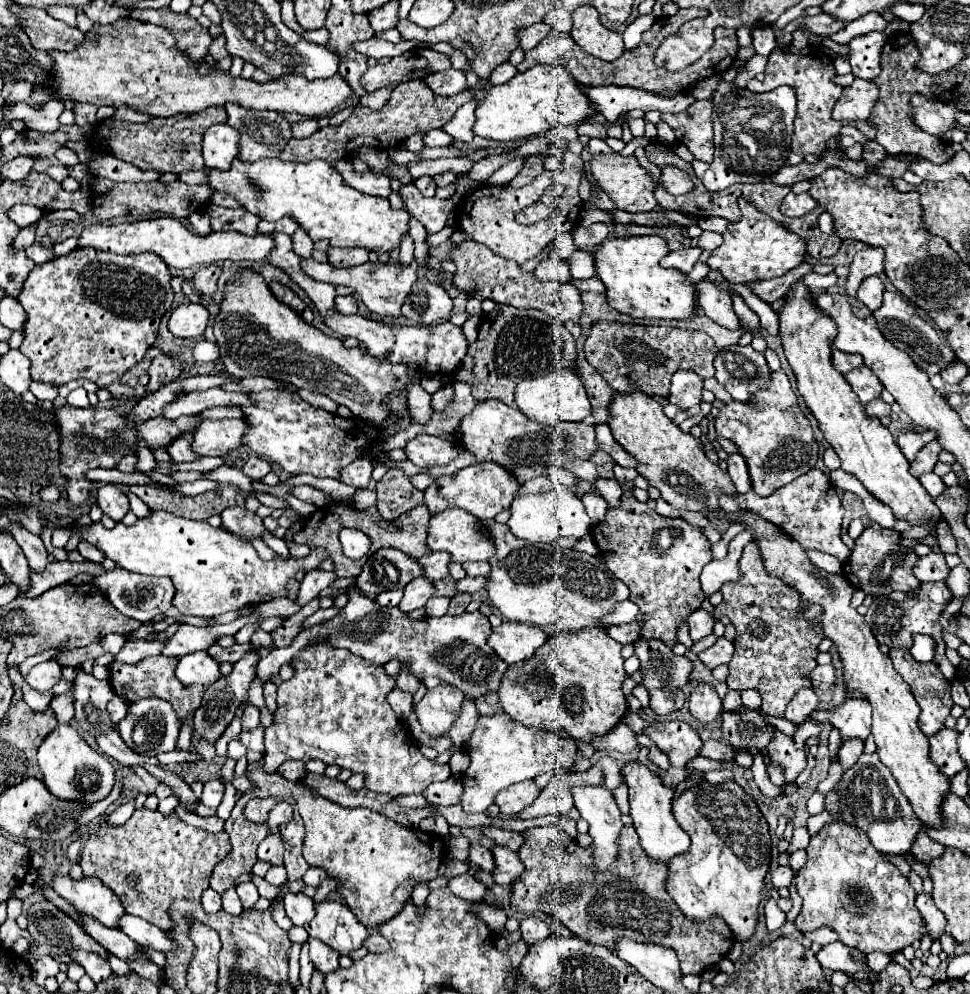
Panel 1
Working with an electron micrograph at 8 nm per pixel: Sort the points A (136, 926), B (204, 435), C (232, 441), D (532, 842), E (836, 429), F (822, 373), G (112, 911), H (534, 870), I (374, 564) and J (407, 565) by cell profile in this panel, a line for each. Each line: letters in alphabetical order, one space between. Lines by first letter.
A
B C
D H
E F
G
I J

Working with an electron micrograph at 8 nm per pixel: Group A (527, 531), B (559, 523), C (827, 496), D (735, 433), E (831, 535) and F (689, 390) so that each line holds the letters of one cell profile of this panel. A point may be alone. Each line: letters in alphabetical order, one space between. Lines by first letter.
A B
C E
D
F

